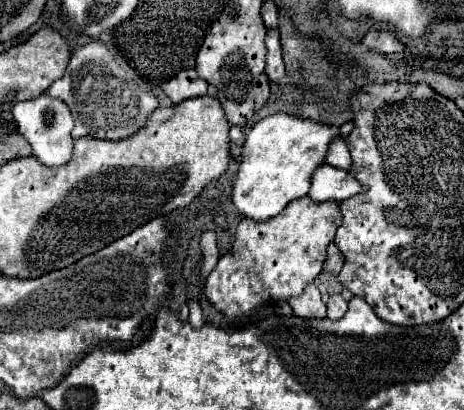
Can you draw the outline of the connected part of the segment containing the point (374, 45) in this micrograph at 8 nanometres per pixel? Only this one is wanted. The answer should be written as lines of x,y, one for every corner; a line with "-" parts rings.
369,32
365,36
365,46
377,54
391,54
391,52
399,52
405,48
395,38
395,34
389,34
389,32

